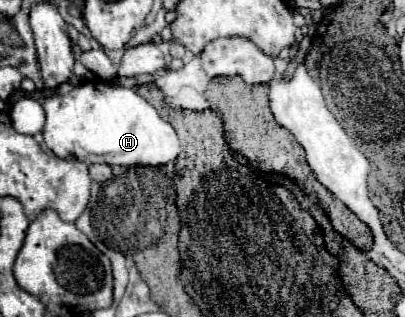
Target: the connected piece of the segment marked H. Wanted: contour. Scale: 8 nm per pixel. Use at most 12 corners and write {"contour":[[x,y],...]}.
{"contour":[[96,80],[44,100],[58,158],[164,166],[174,128],[132,88]]}

